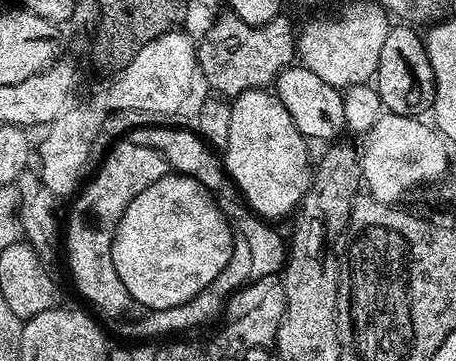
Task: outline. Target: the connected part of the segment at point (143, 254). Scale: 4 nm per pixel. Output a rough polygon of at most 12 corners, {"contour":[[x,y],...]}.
{"contour":[[197,180],[129,202],[111,247],[132,301],[200,294],[237,248]]}

